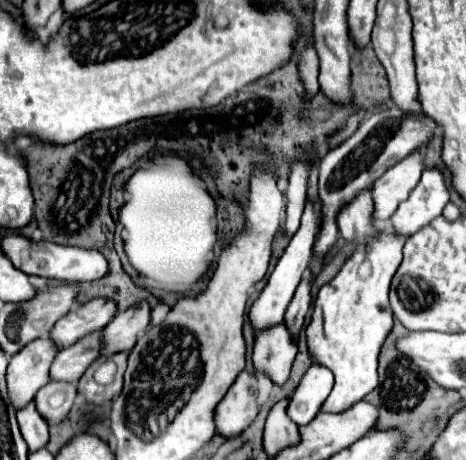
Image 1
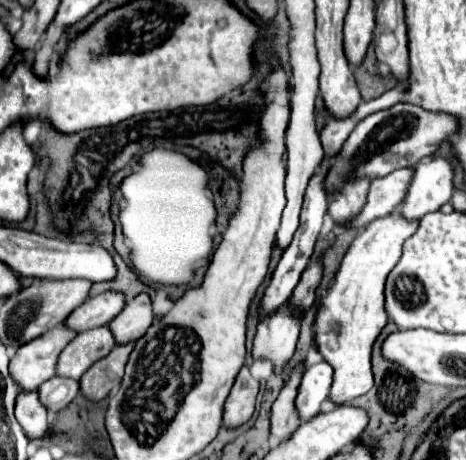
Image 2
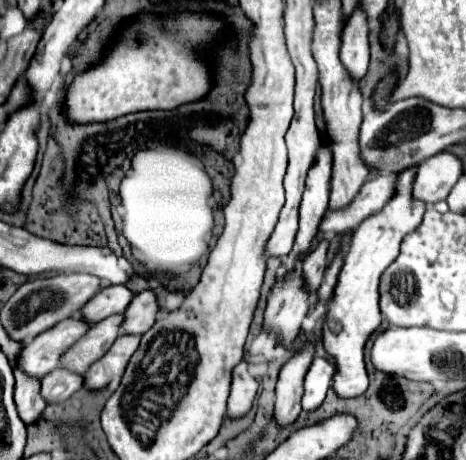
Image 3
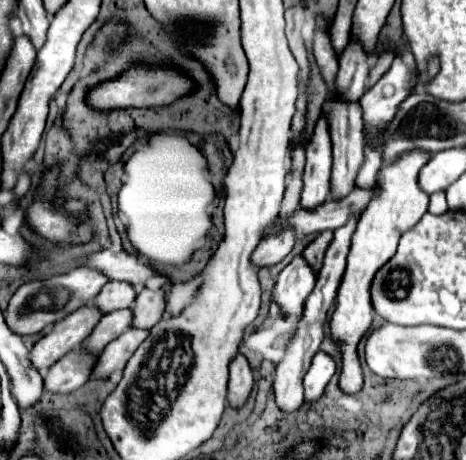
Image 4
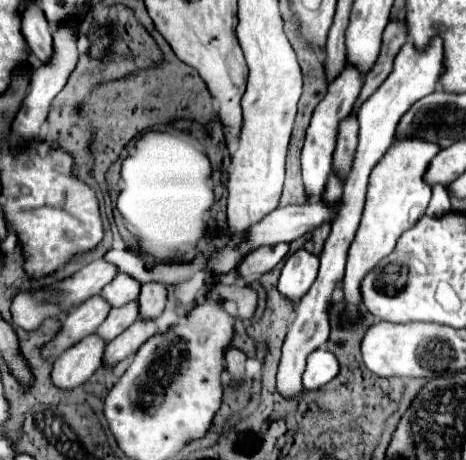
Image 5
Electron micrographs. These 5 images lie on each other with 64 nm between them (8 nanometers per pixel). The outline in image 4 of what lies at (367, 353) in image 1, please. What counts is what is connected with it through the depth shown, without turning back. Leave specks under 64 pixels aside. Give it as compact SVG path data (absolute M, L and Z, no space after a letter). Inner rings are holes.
M408 150L408 152L402 152L396 160L382 164L376 176L376 184L372 188L374 196L368 202L368 208L360 214L358 228L352 236L348 266L346 266L342 284L338 288L336 310L330 320L332 340L338 342L342 348L344 364L342 364L342 374L340 374L340 388L346 394L358 392L362 388L362 370L360 370L356 346L360 338L364 336L364 332L370 328L372 318L374 318L374 308L370 300L372 278L378 272L378 268L384 266L394 256L400 236L408 228L414 228L414 224L428 210L428 194L418 184L418 172L428 162L430 156L432 154L424 150Z

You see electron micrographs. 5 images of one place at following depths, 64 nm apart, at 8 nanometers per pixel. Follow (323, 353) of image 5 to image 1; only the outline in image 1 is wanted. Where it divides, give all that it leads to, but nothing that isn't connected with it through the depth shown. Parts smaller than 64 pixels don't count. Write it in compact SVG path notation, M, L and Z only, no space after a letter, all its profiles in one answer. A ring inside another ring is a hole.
M312 364L292 394L288 416L298 426L308 424L308 420L312 420L320 412L326 396L332 390L332 384L334 384L332 372L322 364Z

